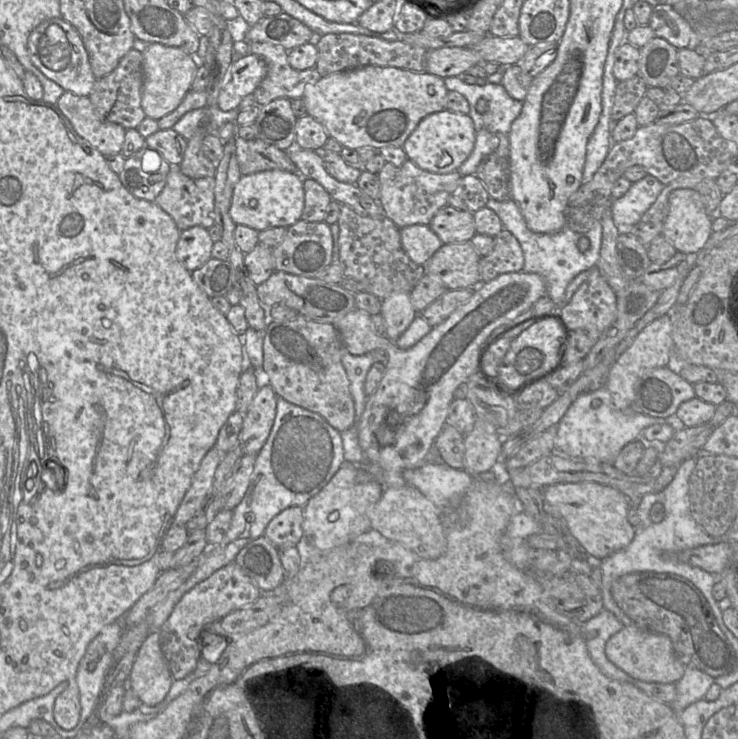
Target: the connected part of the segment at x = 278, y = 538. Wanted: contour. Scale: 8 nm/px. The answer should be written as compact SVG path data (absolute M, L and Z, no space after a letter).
M292 506L277 514L265 529L264 536L277 548L297 545L303 536L303 507Z

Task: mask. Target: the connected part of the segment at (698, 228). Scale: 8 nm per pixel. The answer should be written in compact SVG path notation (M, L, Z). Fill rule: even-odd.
M690 188L675 189L669 197L669 211L664 220L662 235L673 244L677 252L698 253L713 233L712 222L699 192Z

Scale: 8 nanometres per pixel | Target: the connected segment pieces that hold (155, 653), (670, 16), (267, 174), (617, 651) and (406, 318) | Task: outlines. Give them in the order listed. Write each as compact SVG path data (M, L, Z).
M152 632L136 654L128 678L128 688L134 691L141 703L155 706L164 700L173 681L162 653L160 632Z
M666 3L653 8L648 25L656 37L664 38L677 49L693 47L696 40L689 22Z
M280 169L242 175L233 189L229 212L231 219L236 225L245 225L258 232L293 225L301 219L304 209L303 180L299 173Z
M636 625L625 626L614 634L605 645L610 662L636 680L654 683L677 683L684 675L686 666L676 656L670 638Z
M393 292L382 300L381 315L385 336L395 342L408 328L418 313L410 301L410 292Z

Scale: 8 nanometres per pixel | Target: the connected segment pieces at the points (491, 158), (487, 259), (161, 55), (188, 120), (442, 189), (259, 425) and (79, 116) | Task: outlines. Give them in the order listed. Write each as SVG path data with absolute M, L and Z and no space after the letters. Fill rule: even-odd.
M493 152L481 160L475 175L484 184L492 199L505 201L510 198L509 163L507 159Z
M507 229L495 237L493 250L479 262L481 283L495 279L501 274L520 272L524 267L524 254L517 238Z
M149 43L143 55L141 107L146 117L159 120L174 111L191 89L199 61L185 50L160 43Z
M205 106L184 114L172 128L187 141L199 129L217 135L222 141L229 140L237 136L238 114L238 109L223 111L218 106Z
M406 159L400 166L386 162L378 177L379 200L385 215L401 229L414 224L429 225L435 214L448 205L449 196L457 188L462 176L457 171L448 174L431 173Z
M262 382L252 403L243 414L239 446L244 454L257 455L264 446L274 424L277 397L272 387Z
M64 90L56 105L70 121L74 130L103 156L122 151L127 129L100 119L88 96Z

